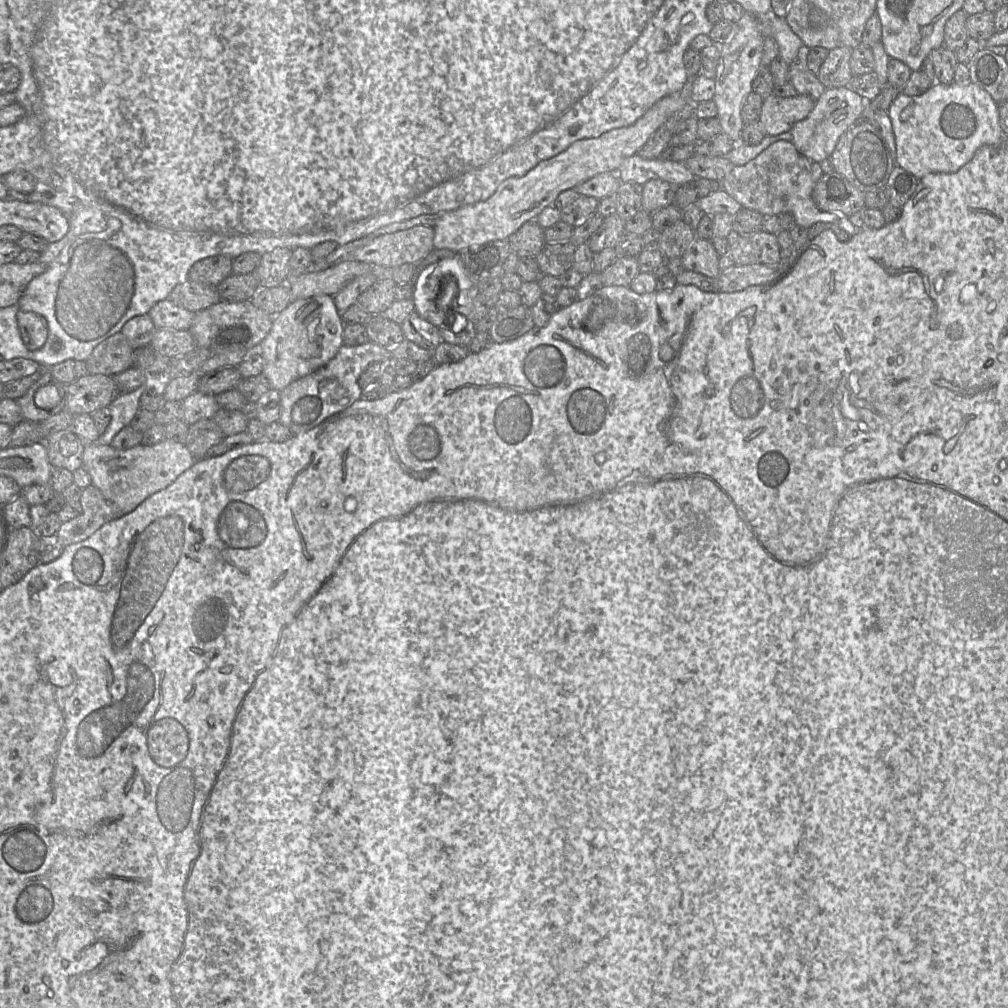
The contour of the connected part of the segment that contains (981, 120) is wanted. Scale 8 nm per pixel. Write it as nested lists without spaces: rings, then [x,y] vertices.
[[[933,83],[922,95],[899,93],[888,109],[896,143],[896,163],[917,179],[929,173],[955,173],[971,161],[984,146],[999,144],[1004,138],[999,122],[998,104],[991,95],[975,83],[961,86]]]

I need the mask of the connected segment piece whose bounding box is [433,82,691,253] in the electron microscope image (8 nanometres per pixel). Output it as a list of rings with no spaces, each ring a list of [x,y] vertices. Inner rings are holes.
[[[688,82],[681,90],[658,100],[634,123],[610,130],[598,137],[578,140],[558,155],[540,162],[526,175],[504,180],[486,201],[440,214],[433,227],[434,248],[461,253],[487,242],[507,240],[523,224],[535,220],[543,209],[554,206],[556,198],[563,191],[575,189],[598,174],[617,173],[625,159],[638,154],[664,122],[689,103]]]

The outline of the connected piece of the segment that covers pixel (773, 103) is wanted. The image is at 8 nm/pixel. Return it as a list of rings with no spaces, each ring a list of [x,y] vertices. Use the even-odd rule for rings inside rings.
[[[774,94],[764,99],[759,121],[766,136],[776,136],[791,130],[793,125],[806,118],[815,106],[815,101],[798,94],[780,97]]]

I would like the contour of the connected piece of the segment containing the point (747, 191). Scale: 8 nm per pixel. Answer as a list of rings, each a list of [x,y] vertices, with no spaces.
[[[778,140],[757,157],[744,165],[734,166],[721,181],[721,187],[743,208],[759,212],[763,216],[791,213],[798,226],[808,229],[818,222],[833,223],[851,237],[859,232],[849,218],[837,213],[821,211],[812,199],[815,184],[822,176],[820,164],[798,152],[791,141]]]

